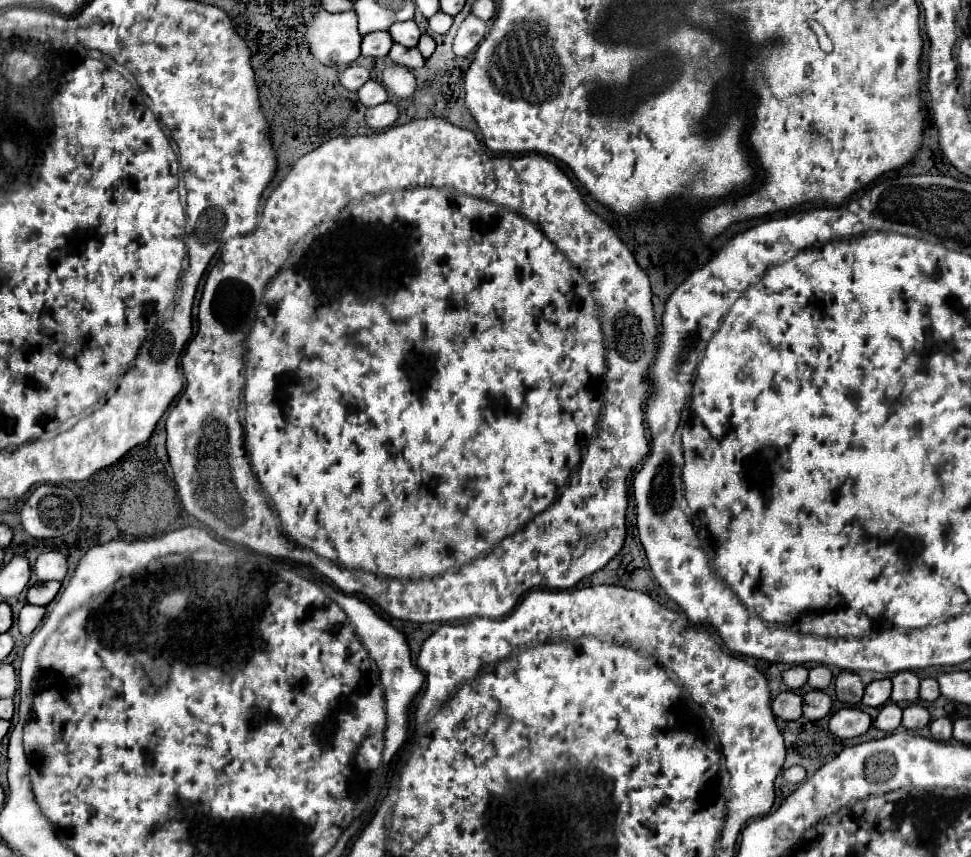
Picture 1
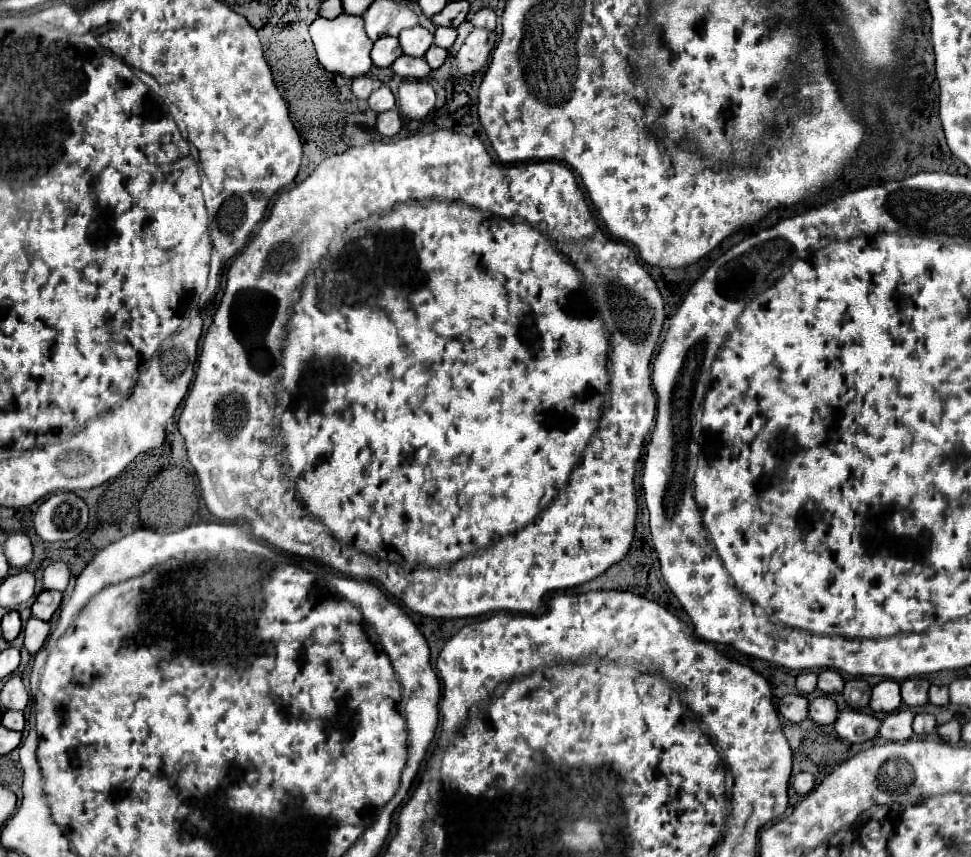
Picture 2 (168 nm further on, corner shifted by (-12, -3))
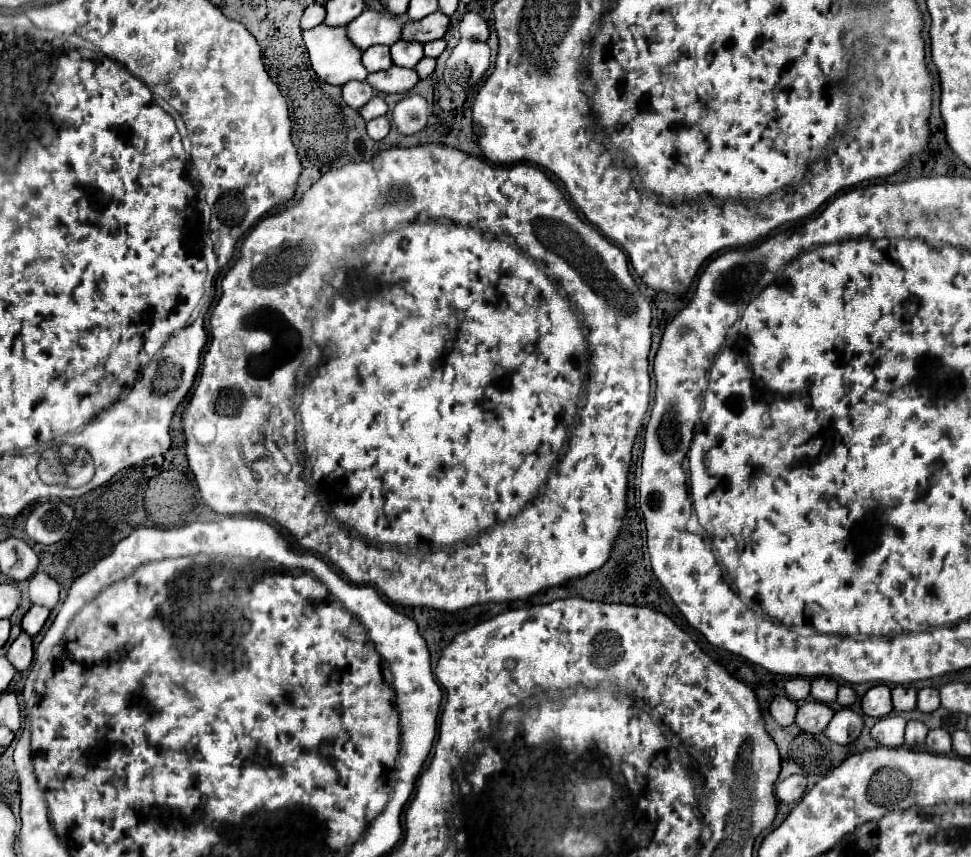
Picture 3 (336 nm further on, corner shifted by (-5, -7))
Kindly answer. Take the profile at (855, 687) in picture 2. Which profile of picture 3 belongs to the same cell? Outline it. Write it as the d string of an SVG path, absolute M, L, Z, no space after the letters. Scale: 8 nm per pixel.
M841 685L841 687L839 687L839 695L837 695L837 703L839 703L841 707L851 707L855 701L857 701L855 691L853 691L849 685Z

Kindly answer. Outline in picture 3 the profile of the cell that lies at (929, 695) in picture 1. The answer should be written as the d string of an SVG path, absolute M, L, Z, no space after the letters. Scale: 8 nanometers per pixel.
M921 689L917 695L917 709L923 713L933 713L939 709L939 691L937 689Z

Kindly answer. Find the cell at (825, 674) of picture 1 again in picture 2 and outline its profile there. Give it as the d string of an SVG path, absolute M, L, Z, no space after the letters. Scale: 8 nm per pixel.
M824 669L818 675L818 689L826 695L834 695L834 693L842 693L844 689L844 679L840 677L838 671L832 669Z

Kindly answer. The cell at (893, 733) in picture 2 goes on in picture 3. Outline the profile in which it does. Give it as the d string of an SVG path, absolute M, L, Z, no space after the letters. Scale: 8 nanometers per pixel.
M883 717L873 725L871 737L883 747L901 747L905 737L905 725L907 721L903 717Z

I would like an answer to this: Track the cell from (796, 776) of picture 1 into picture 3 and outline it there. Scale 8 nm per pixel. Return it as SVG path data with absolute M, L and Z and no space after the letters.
M791 775L787 777L785 781L781 781L777 785L777 797L785 803L795 803L799 801L803 795L805 795L805 789L807 789L807 781L803 775Z

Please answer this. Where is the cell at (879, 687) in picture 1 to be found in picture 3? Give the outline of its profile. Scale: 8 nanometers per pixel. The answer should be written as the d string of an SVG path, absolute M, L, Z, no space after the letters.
M875 685L871 687L863 699L861 699L861 709L865 715L881 719L891 713L891 689L887 685Z

